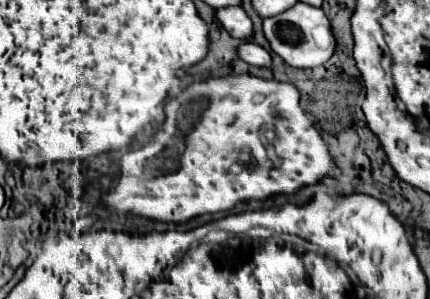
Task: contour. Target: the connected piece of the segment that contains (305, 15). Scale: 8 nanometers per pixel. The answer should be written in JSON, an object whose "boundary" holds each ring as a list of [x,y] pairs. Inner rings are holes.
{"boundary":[[[295,3],[291,9],[275,17],[263,19],[263,35],[269,41],[271,49],[291,67],[319,67],[335,51],[335,37],[331,33],[331,25],[327,23],[325,13],[319,7],[307,3]]]}

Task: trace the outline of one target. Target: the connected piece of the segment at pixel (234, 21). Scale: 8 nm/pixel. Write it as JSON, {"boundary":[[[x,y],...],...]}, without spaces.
{"boundary":[[[223,7],[215,11],[215,19],[223,29],[235,39],[249,39],[253,35],[253,25],[241,7]]]}

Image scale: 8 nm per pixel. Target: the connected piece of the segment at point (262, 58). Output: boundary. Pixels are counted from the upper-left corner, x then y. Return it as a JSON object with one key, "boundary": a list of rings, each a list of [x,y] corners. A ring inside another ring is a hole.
{"boundary":[[[245,41],[237,47],[237,57],[243,59],[249,65],[257,65],[257,67],[267,67],[271,63],[271,55],[257,43],[253,41]]]}

